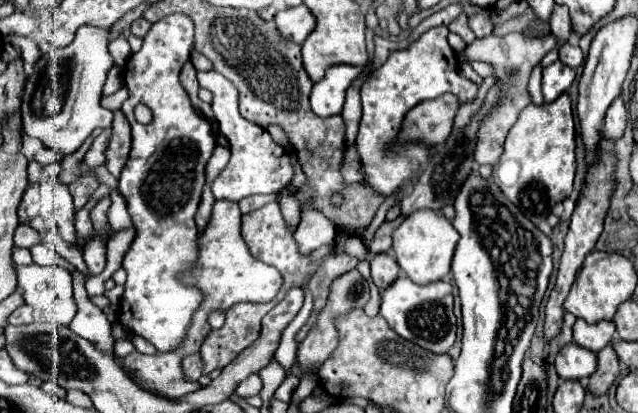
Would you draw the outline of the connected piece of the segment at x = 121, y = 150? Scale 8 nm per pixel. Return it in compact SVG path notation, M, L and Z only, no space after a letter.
M119 108L111 110L111 112L113 112L113 122L111 122L113 134L111 134L107 148L105 148L105 166L115 178L119 178L119 174L125 166L125 160L129 158L131 130L129 130L129 122L125 120L125 114Z

